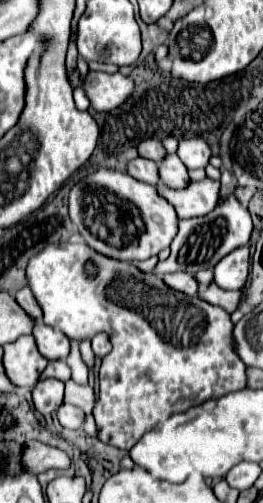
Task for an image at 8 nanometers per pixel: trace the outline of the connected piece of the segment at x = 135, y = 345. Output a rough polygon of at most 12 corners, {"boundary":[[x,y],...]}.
{"boundary":[[86,244],[26,266],[44,324],[106,332],[98,440],[246,388],[230,314]]}

